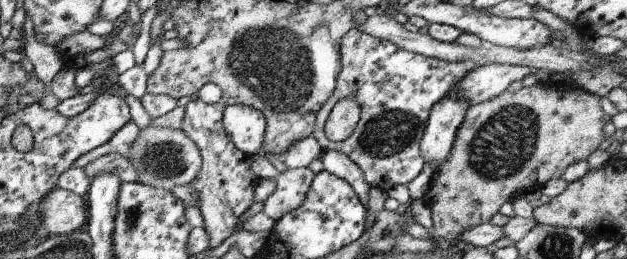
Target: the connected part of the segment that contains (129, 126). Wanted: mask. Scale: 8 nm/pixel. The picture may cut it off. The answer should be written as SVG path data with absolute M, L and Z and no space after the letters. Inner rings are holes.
M128 121L107 142L78 157L72 163L71 168L84 168L99 156L110 153L118 153L127 161L129 159L129 148L137 139L137 134L139 134L137 126L133 121Z

